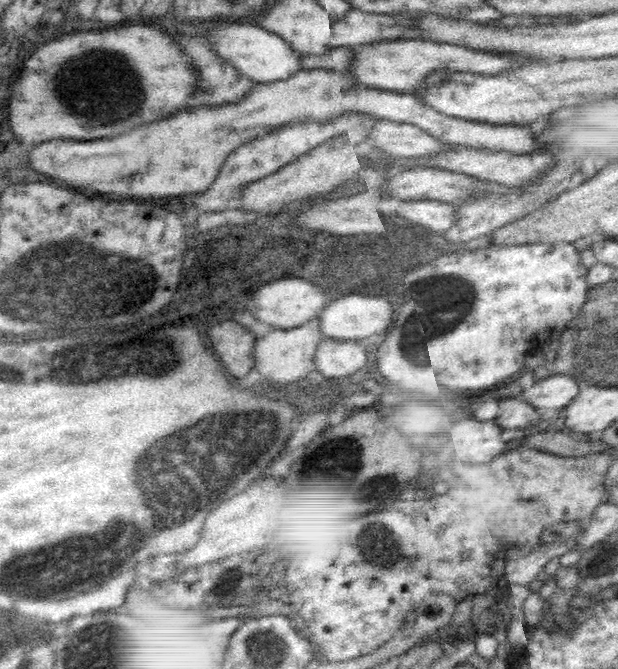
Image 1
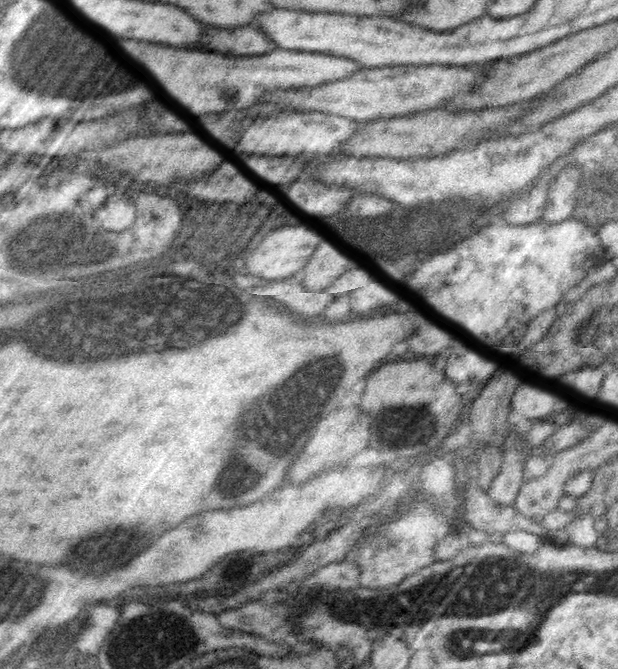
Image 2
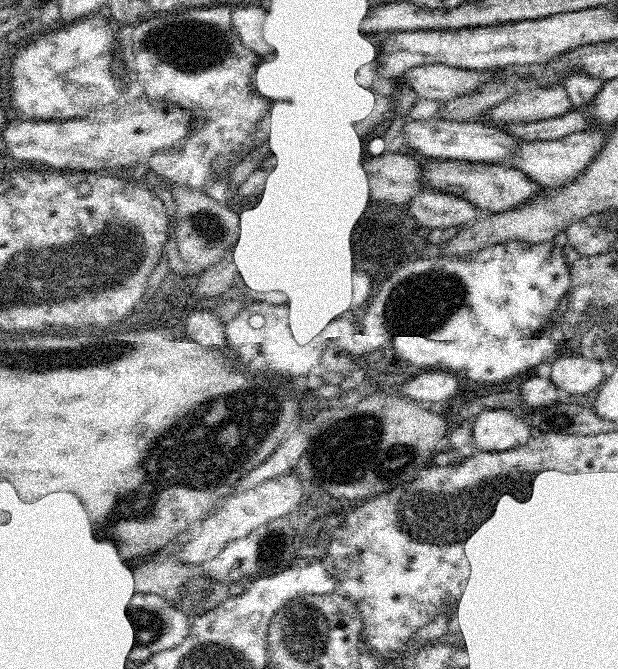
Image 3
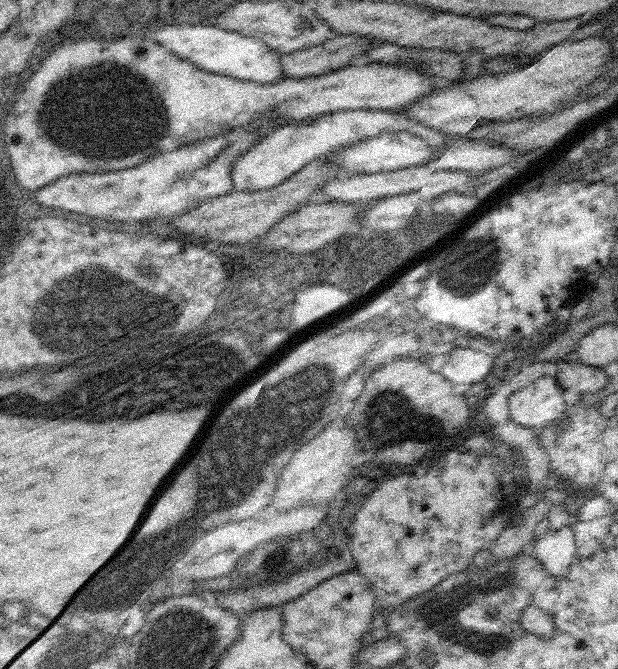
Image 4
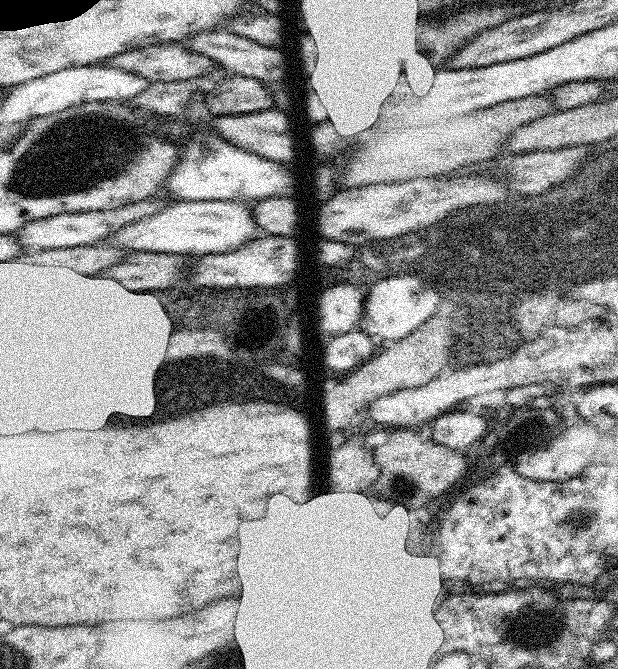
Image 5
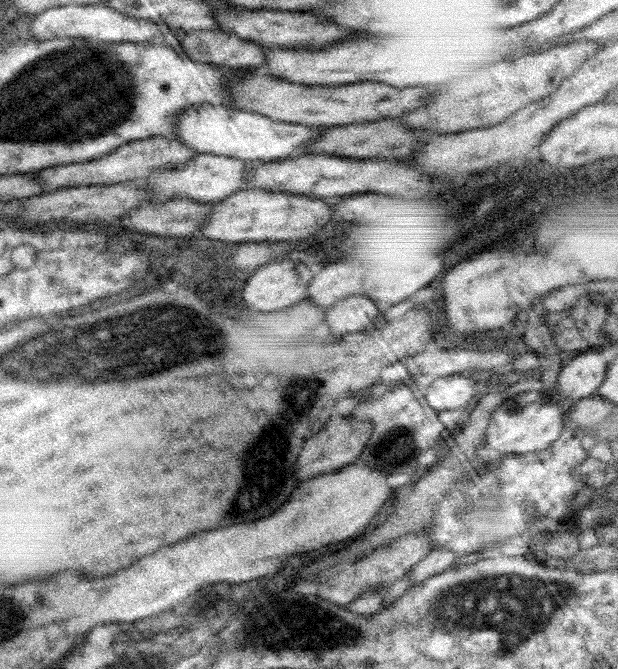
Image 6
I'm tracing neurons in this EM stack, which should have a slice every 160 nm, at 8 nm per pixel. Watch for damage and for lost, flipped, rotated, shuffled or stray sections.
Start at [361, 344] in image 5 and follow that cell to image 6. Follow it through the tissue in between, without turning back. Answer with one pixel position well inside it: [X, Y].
[357, 313]

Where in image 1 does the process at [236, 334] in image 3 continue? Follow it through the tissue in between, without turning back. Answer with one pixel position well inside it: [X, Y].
[284, 357]

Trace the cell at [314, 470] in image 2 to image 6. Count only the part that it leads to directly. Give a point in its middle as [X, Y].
[339, 444]

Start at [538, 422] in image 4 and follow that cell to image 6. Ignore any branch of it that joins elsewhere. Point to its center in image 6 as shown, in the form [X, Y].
[528, 423]

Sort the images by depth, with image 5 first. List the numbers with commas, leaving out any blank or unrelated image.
5, 6, 2, 4, 1, 3

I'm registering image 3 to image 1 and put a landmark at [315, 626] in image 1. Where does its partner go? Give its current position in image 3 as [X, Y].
[352, 596]

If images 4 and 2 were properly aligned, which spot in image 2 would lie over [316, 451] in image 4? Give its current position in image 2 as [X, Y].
[304, 453]

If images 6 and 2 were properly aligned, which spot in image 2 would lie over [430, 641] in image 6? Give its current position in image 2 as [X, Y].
[444, 619]

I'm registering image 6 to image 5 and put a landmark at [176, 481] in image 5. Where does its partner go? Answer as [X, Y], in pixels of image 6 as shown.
[137, 429]

